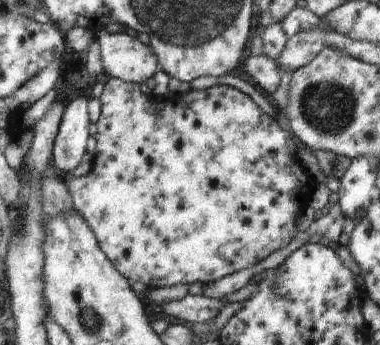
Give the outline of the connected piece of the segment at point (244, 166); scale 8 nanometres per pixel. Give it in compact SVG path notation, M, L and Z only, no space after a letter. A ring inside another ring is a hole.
M108 77L106 82L106 87L102 96L100 96L100 103L102 104L102 113L100 114L100 119L96 123L98 127L98 132L96 132L96 153L94 155L92 170L86 174L86 176L74 176L73 173L65 174L63 176L63 181L70 192L73 204L73 210L76 210L78 213L81 213L82 216L86 218L86 221L89 222L90 229L96 234L98 241L101 244L101 250L106 254L106 257L113 262L113 265L116 266L118 270L129 280L130 284L135 284L136 286L148 289L158 289L162 287L170 287L174 284L194 284L194 282L199 281L200 284L204 285L207 282L214 282L215 280L220 280L227 275L230 275L239 270L244 270L254 266L254 264L266 259L276 250L286 246L298 232L296 232L296 218L302 216L304 208L308 206L308 200L311 200L312 188L312 176L306 174L306 170L300 164L298 160L294 158L294 154L288 150L286 146L286 134L280 130L280 126L274 122L272 116L264 114L260 108L256 108L256 104L246 96L242 94L240 89L232 87L230 85L215 85L212 88L206 90L194 90L190 89L185 93L170 94L168 97L163 98L162 100L157 100L152 95L146 95L140 90L140 84L125 82L124 80L119 80L115 77Z

